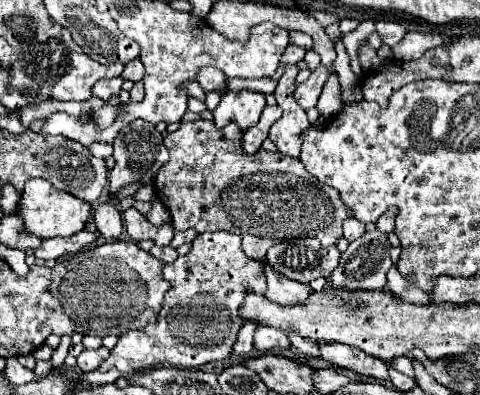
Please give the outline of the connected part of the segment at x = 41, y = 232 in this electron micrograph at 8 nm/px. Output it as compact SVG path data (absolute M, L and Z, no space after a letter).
M31 179L25 183L25 189L21 193L21 209L19 215L25 221L25 227L29 233L37 237L69 237L81 229L85 229L85 223L91 217L91 203L83 203L83 199L75 199L73 195L67 195L59 189L55 189L51 183L43 179Z

